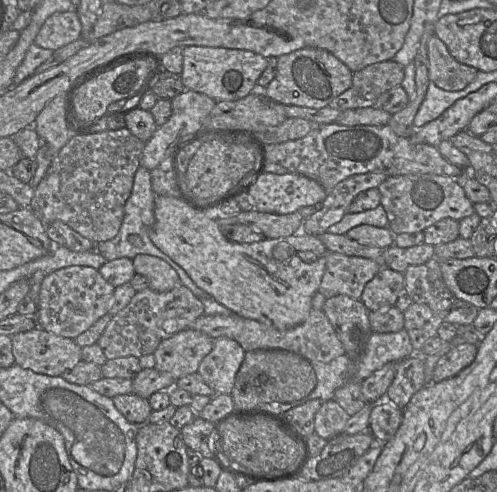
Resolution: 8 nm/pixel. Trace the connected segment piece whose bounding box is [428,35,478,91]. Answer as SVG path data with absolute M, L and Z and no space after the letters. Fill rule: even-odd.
M433 35L428 41L428 78L446 91L459 91L476 77L478 69L458 62L446 45Z

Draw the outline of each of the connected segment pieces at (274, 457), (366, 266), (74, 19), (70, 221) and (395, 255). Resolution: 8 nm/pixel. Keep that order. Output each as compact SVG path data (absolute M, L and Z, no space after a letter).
M265 417L229 418L220 426L222 450L241 468L256 475L276 475L298 468L305 458L302 445Z
M326 252L326 269L318 291L326 299L346 295L360 300L365 285L380 271L373 260Z
M77 8L50 15L35 37L34 43L53 51L81 37L82 25Z
M127 127L74 136L52 159L45 176L35 187L30 209L46 225L60 220L93 244L113 239L119 232L124 205L134 175L141 165L145 143Z
M425 243L408 248L392 245L385 249L385 267L404 273L409 266L422 265L435 258L434 248Z

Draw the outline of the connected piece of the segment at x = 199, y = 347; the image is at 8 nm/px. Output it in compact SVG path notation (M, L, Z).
M193 328L183 329L163 340L154 351L154 368L170 373L175 379L198 371L202 359L210 353L213 338Z

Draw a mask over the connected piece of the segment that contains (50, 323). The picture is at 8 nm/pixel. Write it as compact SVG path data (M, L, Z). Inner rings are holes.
M69 266L46 275L38 297L40 328L58 336L75 339L109 312L115 287L89 266Z

